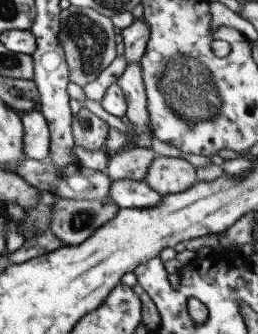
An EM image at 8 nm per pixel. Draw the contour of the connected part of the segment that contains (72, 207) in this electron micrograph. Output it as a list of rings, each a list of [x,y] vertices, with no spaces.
[[[56,198],[51,209],[48,231],[63,243],[62,246],[75,246],[90,237],[98,227],[110,221],[119,207],[114,203],[101,204],[98,200],[77,200],[72,198]]]

